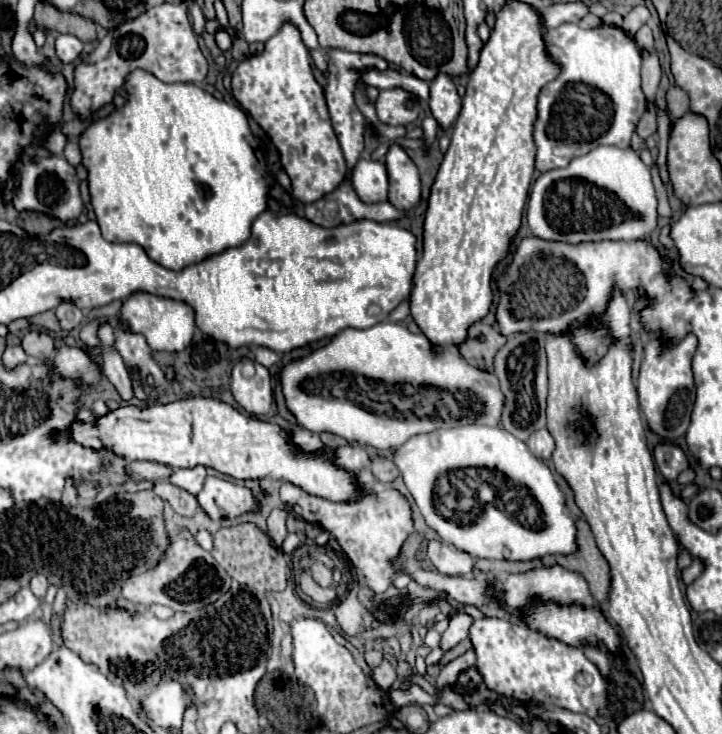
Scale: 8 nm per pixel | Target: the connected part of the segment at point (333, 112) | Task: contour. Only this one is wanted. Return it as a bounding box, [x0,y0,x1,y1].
[324,50,387,170]

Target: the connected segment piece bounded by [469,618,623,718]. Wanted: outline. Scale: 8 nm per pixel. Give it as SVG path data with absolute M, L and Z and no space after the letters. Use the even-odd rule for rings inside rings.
M481 618L471 624L469 638L477 656L475 668L483 676L483 684L517 702L557 706L595 718L607 712L605 690L615 690L619 696L623 694L621 688L599 674L597 666L585 658L581 648L549 640L525 624L513 624L501 618Z

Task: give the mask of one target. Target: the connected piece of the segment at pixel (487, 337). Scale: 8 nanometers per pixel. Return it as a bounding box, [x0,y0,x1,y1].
[459,322,507,372]

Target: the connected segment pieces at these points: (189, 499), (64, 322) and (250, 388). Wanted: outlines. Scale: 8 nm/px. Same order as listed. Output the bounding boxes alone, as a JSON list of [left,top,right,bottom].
[[153,482,199,516],[55,302,83,330],[231,360,273,416]]

